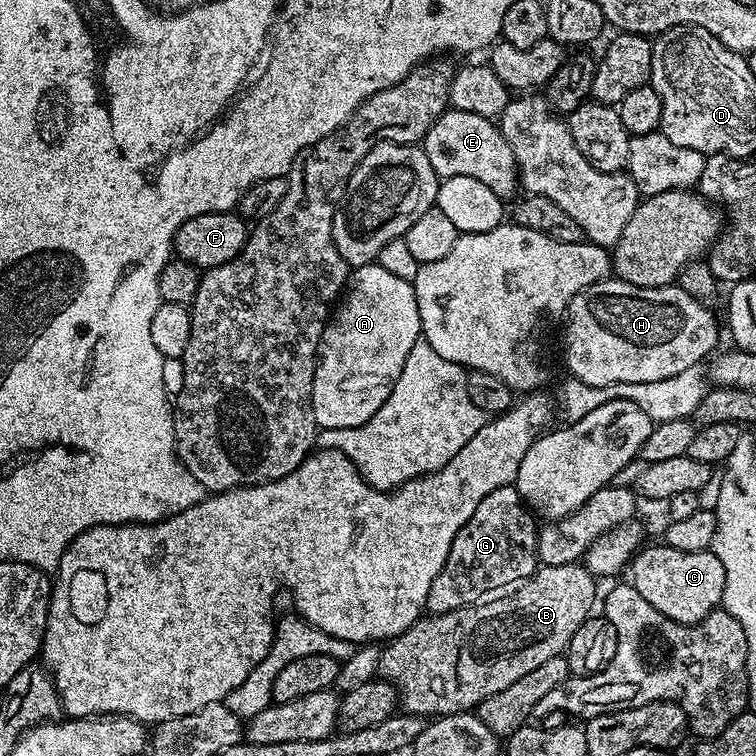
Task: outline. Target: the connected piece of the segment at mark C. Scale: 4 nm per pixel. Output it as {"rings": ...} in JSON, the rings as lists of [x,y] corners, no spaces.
{"rings":[[[663,542],[657,544],[657,548],[641,547],[632,557],[630,561],[632,588],[638,590],[638,594],[642,594],[642,598],[646,598],[646,602],[654,606],[654,610],[666,614],[666,618],[679,624],[697,624],[702,618],[706,618],[706,614],[719,609],[724,598],[726,572],[722,570],[722,562],[718,562],[716,555],[710,550],[687,552],[686,550],[674,550]]]}

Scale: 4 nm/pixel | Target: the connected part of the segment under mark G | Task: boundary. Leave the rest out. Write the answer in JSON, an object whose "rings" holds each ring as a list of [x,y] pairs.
{"rings":[[[509,486],[490,490],[490,494],[478,502],[478,510],[470,514],[470,522],[458,530],[450,546],[450,554],[446,554],[442,570],[438,570],[438,578],[430,582],[427,611],[435,614],[466,608],[533,576],[538,567],[538,524],[535,522],[533,513],[526,510],[517,488]]]}

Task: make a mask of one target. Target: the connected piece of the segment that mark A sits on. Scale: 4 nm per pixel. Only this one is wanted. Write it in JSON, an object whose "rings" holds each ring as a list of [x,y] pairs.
{"rings":[[[375,262],[352,268],[346,291],[320,335],[320,351],[312,383],[312,413],[317,429],[353,428],[370,422],[370,418],[378,414],[382,402],[390,398],[390,390],[394,390],[394,382],[398,382],[398,374],[402,374],[402,366],[406,366],[406,357],[421,336],[418,302],[411,280],[397,278]]]}

